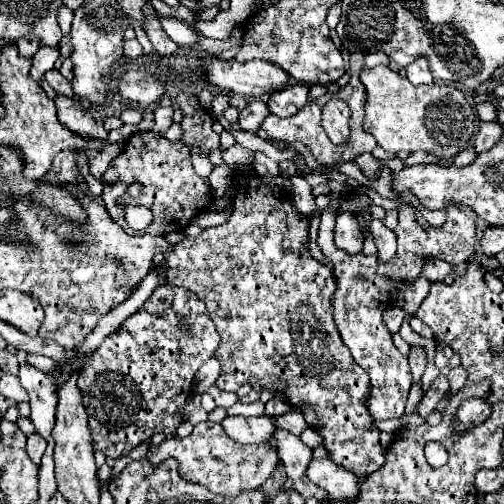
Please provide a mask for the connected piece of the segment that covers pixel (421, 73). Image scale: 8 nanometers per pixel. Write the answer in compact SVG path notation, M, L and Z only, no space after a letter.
M421 57L417 61L413 61L411 65L405 67L405 75L407 79L413 83L413 85L421 85L421 83L433 83L433 77L431 77L431 71L429 71L429 65L427 61Z

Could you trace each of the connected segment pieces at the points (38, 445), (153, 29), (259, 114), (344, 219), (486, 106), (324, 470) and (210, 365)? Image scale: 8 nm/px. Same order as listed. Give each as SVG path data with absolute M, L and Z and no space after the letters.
M38 432L30 434L29 437L27 437L27 455L29 455L29 459L31 459L37 467L41 467L41 457L43 457L43 453L45 453L45 447L47 447L47 441L45 441L43 437L39 437Z
M145 5L143 13L145 13L145 33L147 33L149 41L151 41L151 45L155 47L155 51L157 51L161 57L171 55L171 53L177 49L177 45L165 35L165 31L163 31L157 15L155 15L155 9L153 9L151 5Z
M251 101L241 113L239 113L239 119L237 119L237 123L239 123L239 127L241 129L247 129L247 131L251 131L251 133L257 133L259 131L259 127L261 127L261 123L263 123L263 119L269 115L269 109L267 109L267 105L265 105L265 101Z
M339 213L337 215L337 227L335 227L335 241L337 247L355 255L363 249L363 233L357 225L355 213Z
M489 97L487 101L483 101L481 105L477 105L477 113L479 113L479 119L481 119L481 121L495 121L497 111L495 111L495 107L491 105L491 97Z
M313 459L307 469L309 479L325 489L331 499L337 501L353 501L359 495L359 477L341 469L341 465L333 463L333 459Z
M211 357L199 367L197 375L195 375L195 389L199 393L207 391L211 385L215 385L217 377L219 377L221 372L221 366L219 361L215 357Z

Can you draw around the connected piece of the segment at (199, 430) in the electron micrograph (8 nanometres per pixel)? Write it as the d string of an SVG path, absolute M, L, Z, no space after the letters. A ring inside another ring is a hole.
M199 423L193 427L189 437L165 439L163 443L149 445L147 449L147 461L151 465L159 465L169 457L179 461L179 475L185 481L199 483L217 495L239 495L241 491L257 489L279 465L277 447L273 443L239 445L221 429L219 423Z

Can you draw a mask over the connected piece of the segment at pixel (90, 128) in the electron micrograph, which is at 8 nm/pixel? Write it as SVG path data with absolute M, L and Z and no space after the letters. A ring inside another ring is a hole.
M57 95L55 103L57 103L57 117L67 129L75 131L79 137L89 139L89 141L107 139L109 131L103 127L103 119L97 113L93 117L89 111L83 109L83 105L79 101L73 101L73 99L61 97L61 95Z

